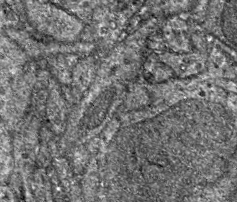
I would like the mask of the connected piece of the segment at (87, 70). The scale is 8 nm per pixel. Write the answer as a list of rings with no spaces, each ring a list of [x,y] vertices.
[[[87,55],[82,56],[76,66],[72,68],[72,83],[70,87],[62,85],[63,93],[71,107],[76,105],[90,88],[98,66],[99,60],[97,57],[95,55]]]

